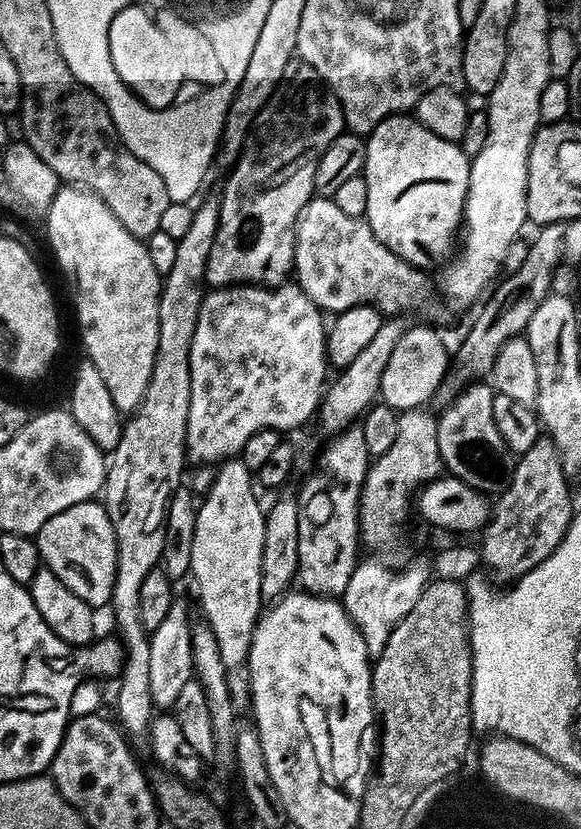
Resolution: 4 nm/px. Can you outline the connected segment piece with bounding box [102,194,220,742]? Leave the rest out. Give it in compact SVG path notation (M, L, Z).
M219 195L206 196L195 205L190 230L176 241L178 254L174 257L174 267L170 274L162 277L158 302L158 354L154 354L150 386L146 386L146 394L136 411L123 421L118 446L110 449L106 460L108 469L102 489L102 503L110 518L110 526L114 526L116 539L116 577L110 611L116 615L116 624L120 627L118 639L124 645L124 665L118 677L120 685L116 688L116 714L120 718L119 725L133 741L147 741L148 727L152 725L154 715L150 698L150 632L142 626L138 614L138 594L146 574L161 563L168 503L181 487L180 475L186 465L184 443L190 414L190 342L194 326L198 324L198 310L206 295L206 262L220 221Z

